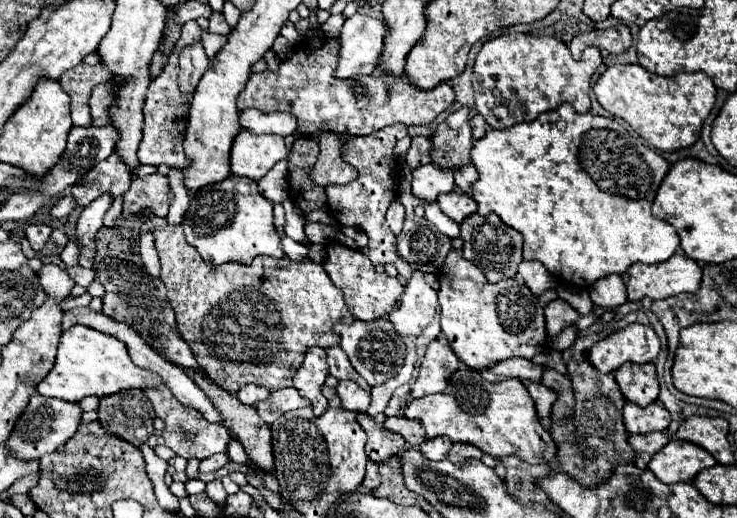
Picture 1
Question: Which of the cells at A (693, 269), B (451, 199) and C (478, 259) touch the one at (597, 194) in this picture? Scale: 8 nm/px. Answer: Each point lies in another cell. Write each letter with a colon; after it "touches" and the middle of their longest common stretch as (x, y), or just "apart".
A: touches (649, 263)
B: touches (476, 203)
C: touches (508, 226)

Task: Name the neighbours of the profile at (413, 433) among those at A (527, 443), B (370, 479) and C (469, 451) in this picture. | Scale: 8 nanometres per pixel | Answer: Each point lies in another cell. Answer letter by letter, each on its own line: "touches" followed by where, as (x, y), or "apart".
A: touches (420, 422)
B: apart
C: apart

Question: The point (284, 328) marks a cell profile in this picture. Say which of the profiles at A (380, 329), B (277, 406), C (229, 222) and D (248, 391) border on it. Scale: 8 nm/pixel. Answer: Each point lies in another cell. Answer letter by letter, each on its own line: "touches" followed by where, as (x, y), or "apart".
A: touches (337, 332)
B: touches (281, 388)
C: touches (224, 263)
D: touches (254, 384)

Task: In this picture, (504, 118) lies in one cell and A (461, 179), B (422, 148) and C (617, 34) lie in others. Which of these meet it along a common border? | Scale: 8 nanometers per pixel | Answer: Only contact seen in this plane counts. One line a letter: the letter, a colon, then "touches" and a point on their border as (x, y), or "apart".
A: apart
B: apart
C: touches (582, 51)

